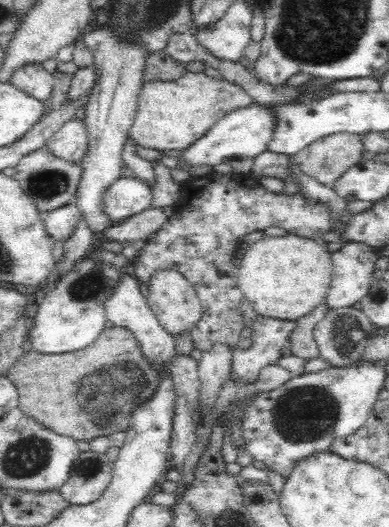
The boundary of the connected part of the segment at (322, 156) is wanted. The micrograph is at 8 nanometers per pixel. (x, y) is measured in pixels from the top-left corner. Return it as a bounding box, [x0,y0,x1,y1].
[290,132,363,188]

